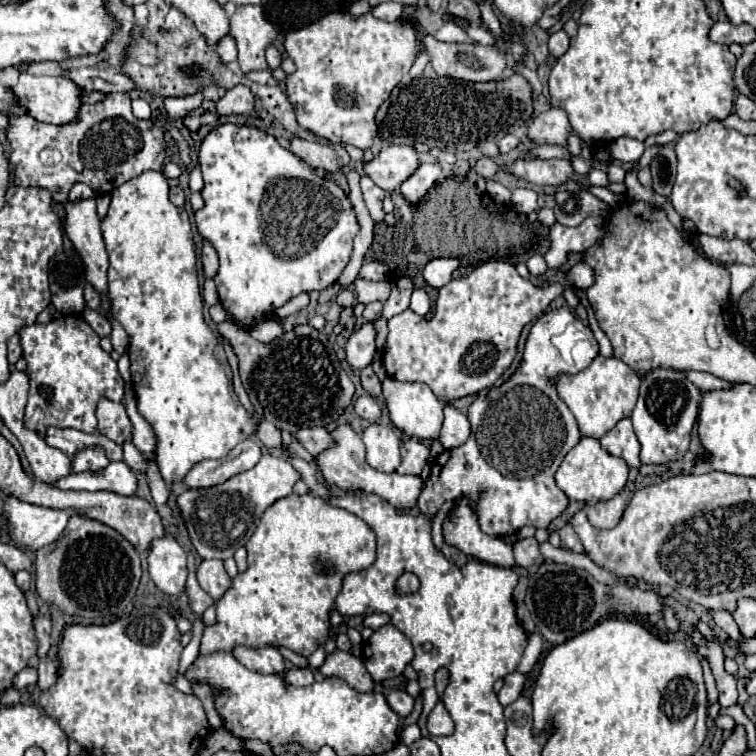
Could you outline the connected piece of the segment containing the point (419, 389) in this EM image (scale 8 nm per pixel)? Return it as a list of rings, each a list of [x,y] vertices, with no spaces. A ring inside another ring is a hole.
[[[386,378],[382,382],[382,396],[390,412],[392,424],[402,430],[406,436],[420,440],[438,440],[442,428],[442,402],[434,396],[428,384],[422,382],[398,382],[394,378]]]

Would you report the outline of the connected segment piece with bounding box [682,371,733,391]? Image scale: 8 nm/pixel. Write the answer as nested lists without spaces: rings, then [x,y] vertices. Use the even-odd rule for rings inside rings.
[[[682,371],[689,381],[694,383],[701,391],[712,391],[732,387],[732,382],[720,379],[709,373],[696,371]]]

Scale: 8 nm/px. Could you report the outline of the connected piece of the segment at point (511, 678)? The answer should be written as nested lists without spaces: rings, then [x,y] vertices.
[[[512,672],[504,678],[504,686],[498,694],[498,700],[502,706],[508,706],[512,704],[514,700],[518,700],[518,696],[522,694],[522,688],[524,688],[524,682],[526,682],[526,674],[522,672]]]

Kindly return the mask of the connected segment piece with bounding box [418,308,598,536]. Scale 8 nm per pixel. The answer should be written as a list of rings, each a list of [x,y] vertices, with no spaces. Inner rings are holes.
[[[554,308],[544,312],[530,328],[522,352],[522,362],[516,372],[500,388],[490,388],[484,396],[478,396],[478,400],[470,404],[468,420],[472,424],[472,432],[468,442],[448,452],[442,452],[434,460],[426,486],[418,498],[420,512],[434,520],[438,512],[448,506],[448,502],[452,502],[456,496],[466,494],[478,502],[480,528],[490,536],[516,534],[522,526],[548,528],[548,524],[568,506],[568,498],[556,486],[554,474],[564,456],[582,438],[574,416],[554,388],[554,380],[560,372],[580,372],[582,368],[586,368],[586,364],[590,364],[590,360],[594,360],[594,356],[598,356],[598,342],[594,334],[588,326],[582,324],[580,318],[574,316],[570,308]]]

